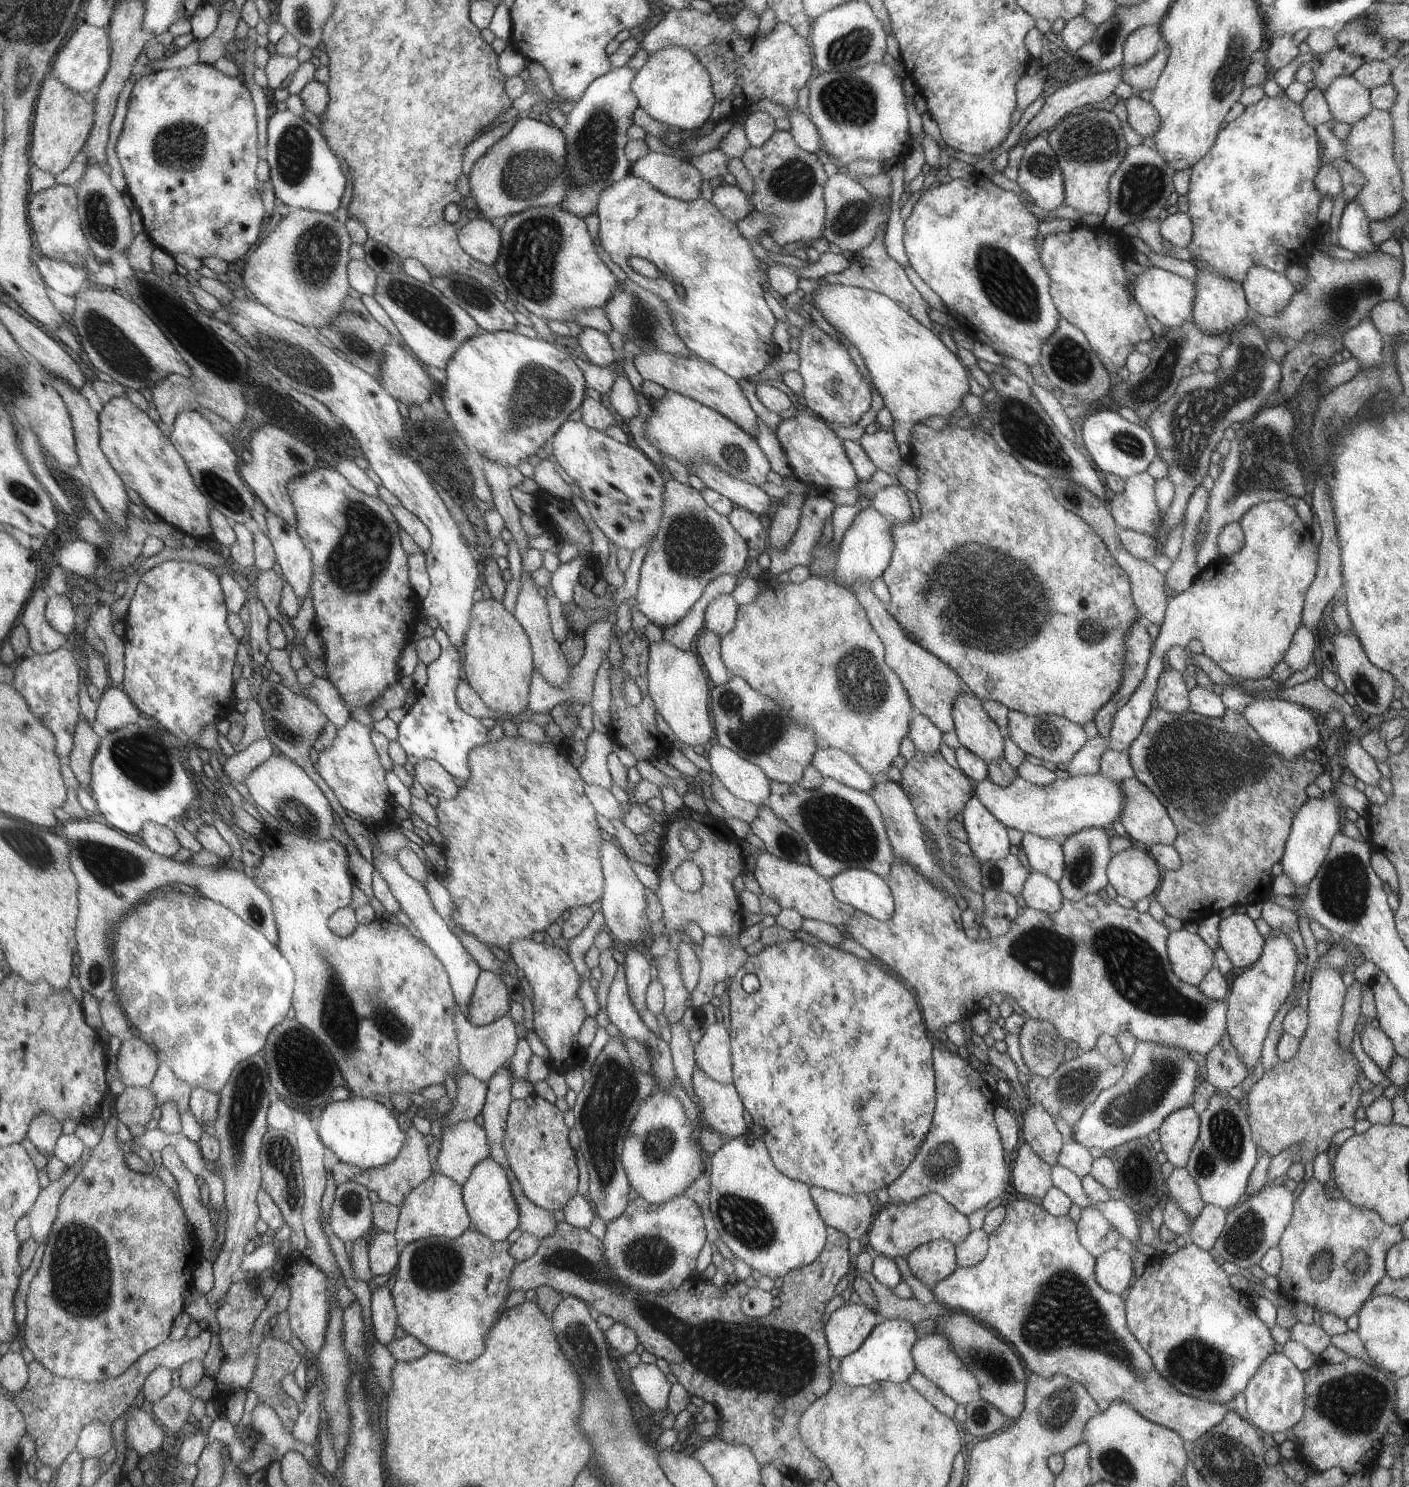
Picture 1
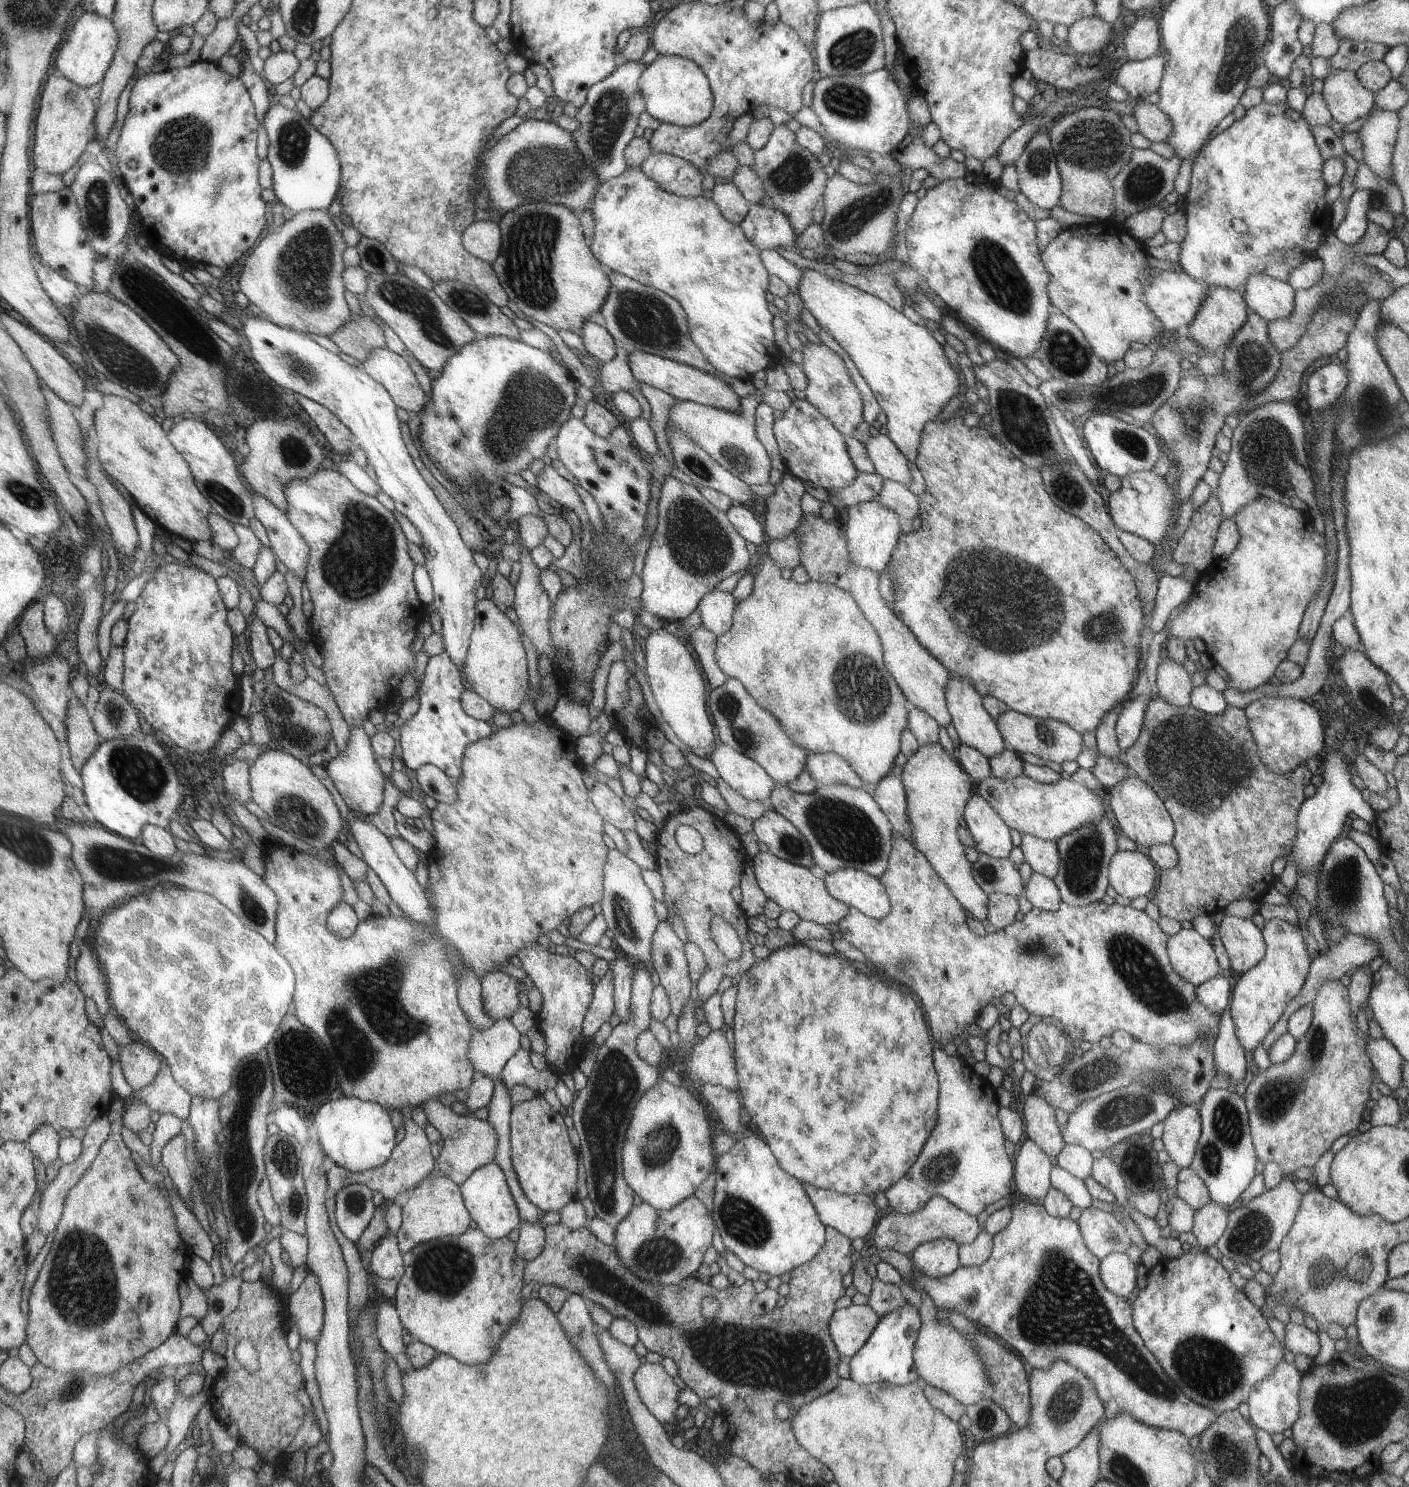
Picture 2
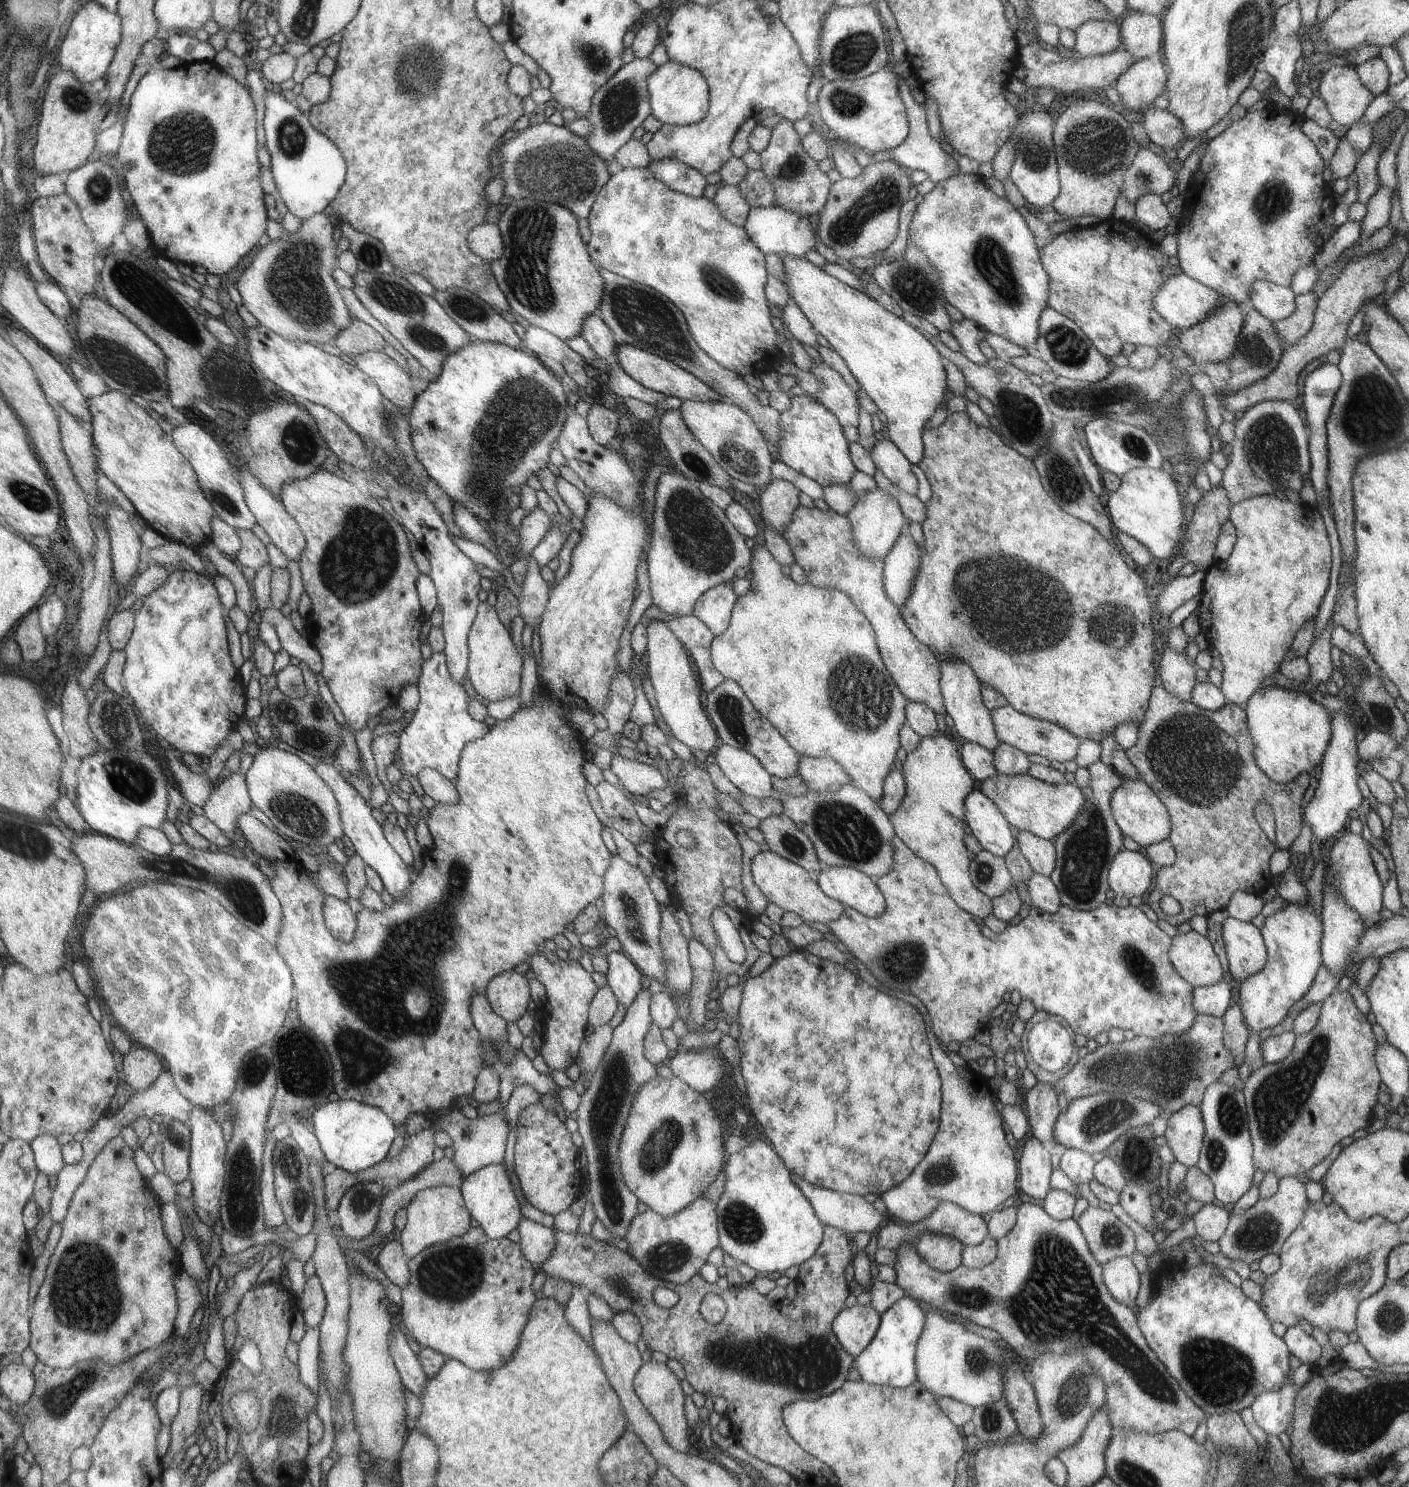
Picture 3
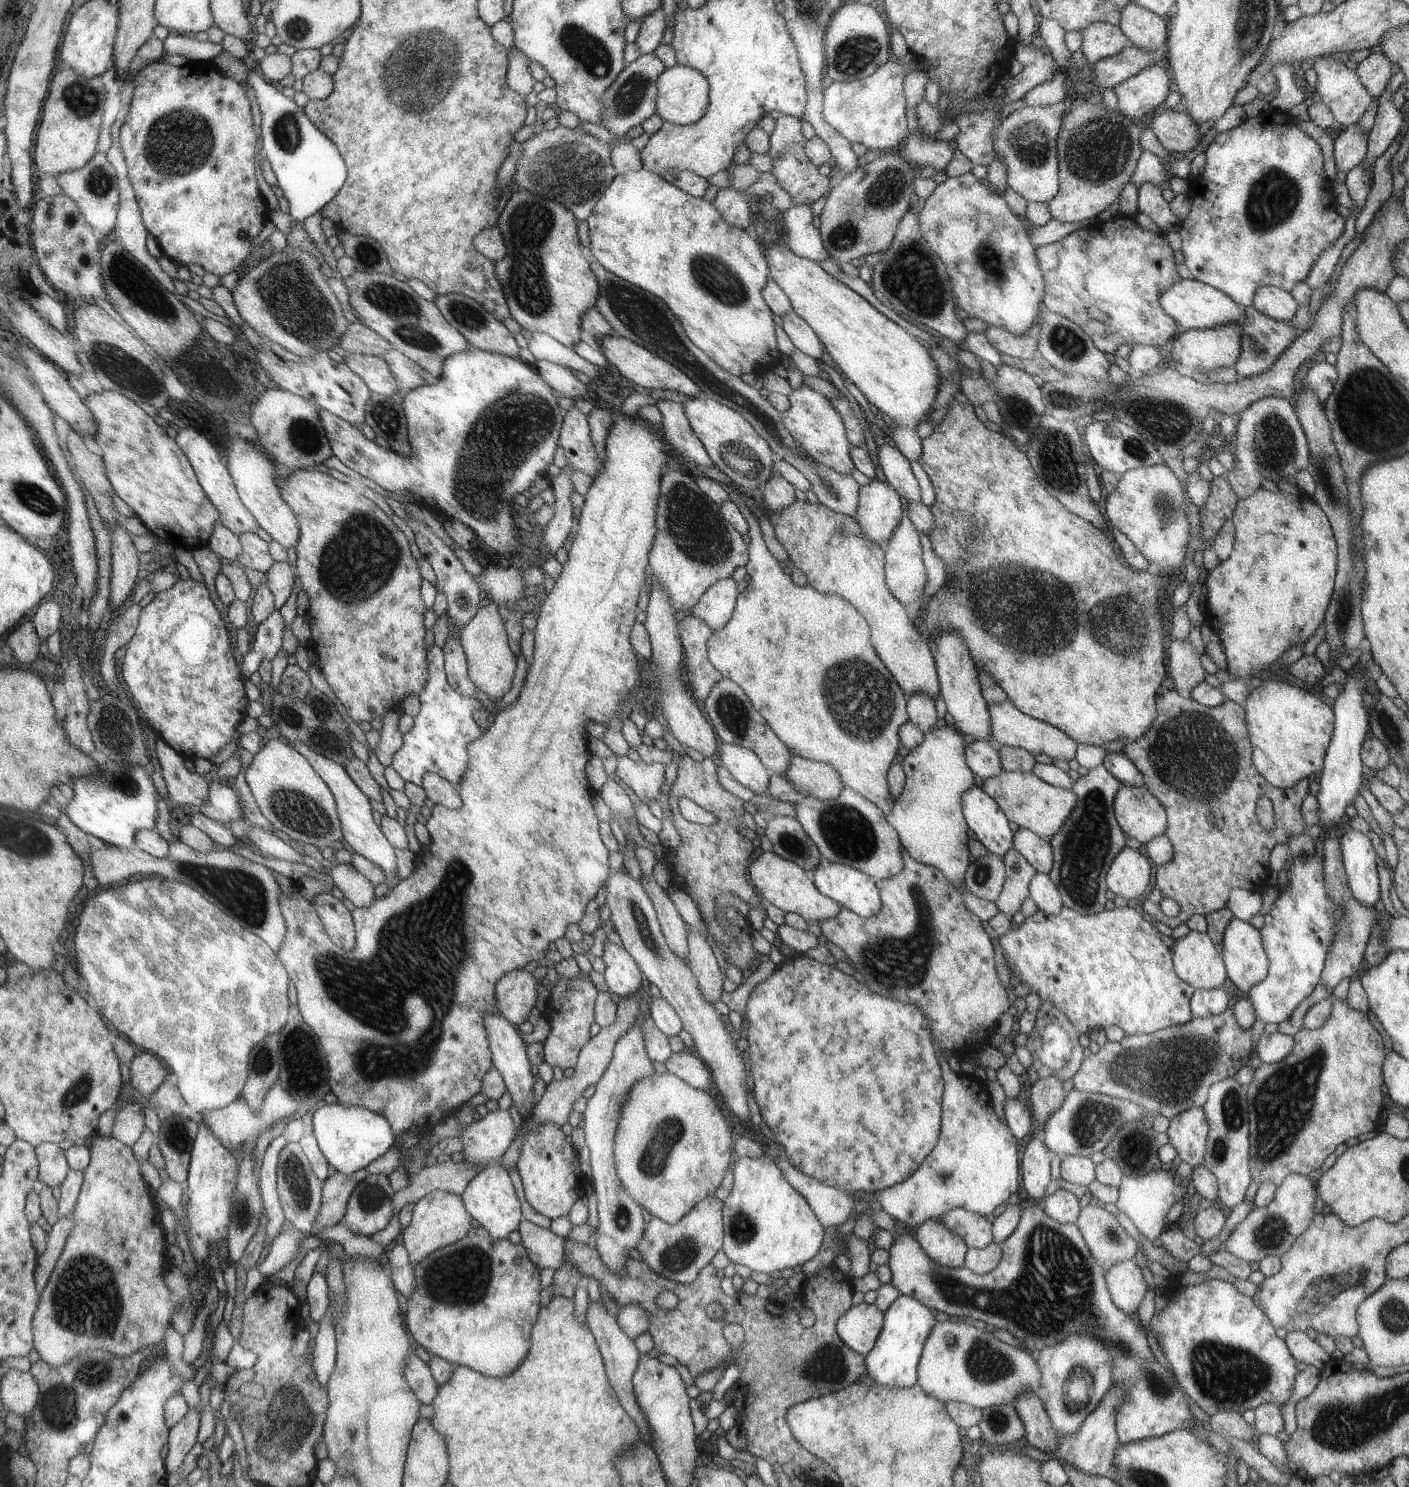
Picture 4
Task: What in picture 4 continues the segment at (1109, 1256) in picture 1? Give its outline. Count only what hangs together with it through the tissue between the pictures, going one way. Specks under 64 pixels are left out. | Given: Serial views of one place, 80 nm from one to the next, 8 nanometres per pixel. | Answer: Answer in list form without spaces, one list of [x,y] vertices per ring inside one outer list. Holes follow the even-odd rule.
[[[1119,1260],[1105,1270],[1105,1282],[1109,1286],[1110,1296],[1117,1308],[1135,1314],[1139,1302],[1145,1296],[1145,1280],[1141,1270],[1133,1264],[1133,1260]]]

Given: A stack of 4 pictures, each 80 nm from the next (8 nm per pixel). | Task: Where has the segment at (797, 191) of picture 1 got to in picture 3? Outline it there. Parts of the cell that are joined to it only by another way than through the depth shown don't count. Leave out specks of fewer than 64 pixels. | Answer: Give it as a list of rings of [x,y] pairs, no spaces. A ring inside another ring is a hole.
[[[781,119],[773,126],[767,146],[759,152],[759,160],[761,160],[759,170],[763,172],[763,176],[771,184],[773,194],[775,194],[773,207],[795,212],[799,214],[799,218],[801,216],[809,218],[813,214],[819,216],[823,212],[831,182],[817,168],[817,162],[802,148],[801,139],[793,129],[791,121]]]

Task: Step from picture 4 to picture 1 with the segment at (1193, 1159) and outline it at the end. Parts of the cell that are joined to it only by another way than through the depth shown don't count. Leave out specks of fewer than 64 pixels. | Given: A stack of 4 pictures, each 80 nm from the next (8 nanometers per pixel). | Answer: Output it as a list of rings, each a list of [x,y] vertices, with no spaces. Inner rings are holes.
[[[1191,1104],[1178,1108],[1163,1119],[1159,1125],[1158,1140],[1166,1160],[1174,1167],[1185,1167],[1194,1148],[1200,1120]]]

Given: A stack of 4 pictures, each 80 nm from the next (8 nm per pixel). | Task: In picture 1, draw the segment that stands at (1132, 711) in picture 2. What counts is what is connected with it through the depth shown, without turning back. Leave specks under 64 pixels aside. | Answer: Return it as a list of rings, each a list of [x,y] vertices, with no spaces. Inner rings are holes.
[[[1261,501],[1250,506],[1237,521],[1244,534],[1241,549],[1228,557],[1218,557],[1205,568],[1199,570],[1191,584],[1166,602],[1164,617],[1158,633],[1153,636],[1153,650],[1148,658],[1144,677],[1129,697],[1129,700],[1114,714],[1111,730],[1106,737],[1097,735],[1086,739],[1086,744],[1075,754],[1066,766],[1069,776],[1092,775],[1098,772],[1099,760],[1103,752],[1111,749],[1127,751],[1154,705],[1154,692],[1159,673],[1165,667],[1166,652],[1173,645],[1186,648],[1192,638],[1199,640],[1203,652],[1229,677],[1241,680],[1255,680],[1269,677],[1271,671],[1283,657],[1291,642],[1291,636],[1302,620],[1301,604],[1303,596],[1310,588],[1318,566],[1317,546],[1311,542],[1309,530],[1303,526],[1292,506],[1283,501]]]

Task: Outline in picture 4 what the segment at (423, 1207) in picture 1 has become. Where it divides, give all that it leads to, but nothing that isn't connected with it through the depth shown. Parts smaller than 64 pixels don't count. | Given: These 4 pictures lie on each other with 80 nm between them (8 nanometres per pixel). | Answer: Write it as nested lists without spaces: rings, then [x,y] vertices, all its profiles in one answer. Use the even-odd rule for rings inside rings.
[[[433,1190],[429,1194],[425,1194],[415,1204],[413,1220],[403,1230],[401,1239],[410,1253],[410,1260],[417,1265],[423,1258],[439,1251],[439,1248],[447,1247],[449,1244],[454,1244],[465,1238],[473,1229],[471,1222],[473,1222],[473,1218],[467,1211],[461,1195],[443,1190]]]

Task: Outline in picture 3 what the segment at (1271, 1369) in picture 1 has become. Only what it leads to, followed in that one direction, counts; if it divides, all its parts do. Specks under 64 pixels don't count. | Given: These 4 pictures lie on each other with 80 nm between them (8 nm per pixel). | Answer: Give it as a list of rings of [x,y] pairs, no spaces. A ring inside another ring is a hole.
[[[1289,1378],[1273,1392],[1259,1392],[1249,1406],[1257,1427],[1267,1435],[1283,1433],[1294,1419],[1295,1396],[1295,1384]]]

